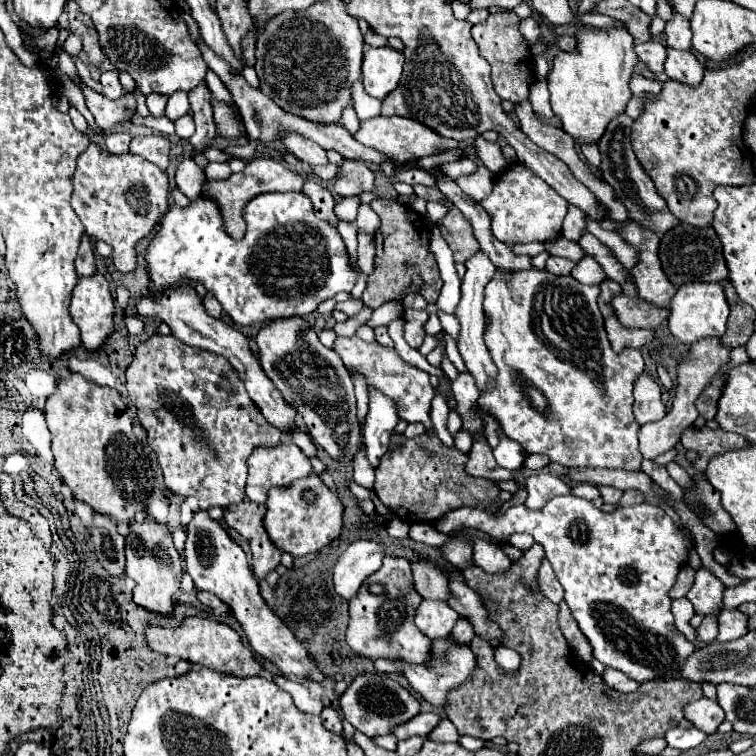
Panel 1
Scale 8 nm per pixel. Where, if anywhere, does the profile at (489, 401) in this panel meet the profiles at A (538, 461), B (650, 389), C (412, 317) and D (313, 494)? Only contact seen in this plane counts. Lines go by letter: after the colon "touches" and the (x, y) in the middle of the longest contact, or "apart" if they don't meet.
A: touches (540, 453)
B: touches (633, 400)
C: apart
D: apart

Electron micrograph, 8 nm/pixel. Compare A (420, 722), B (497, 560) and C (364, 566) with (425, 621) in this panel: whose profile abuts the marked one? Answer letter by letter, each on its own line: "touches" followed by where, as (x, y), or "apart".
A: apart
B: apart
C: apart

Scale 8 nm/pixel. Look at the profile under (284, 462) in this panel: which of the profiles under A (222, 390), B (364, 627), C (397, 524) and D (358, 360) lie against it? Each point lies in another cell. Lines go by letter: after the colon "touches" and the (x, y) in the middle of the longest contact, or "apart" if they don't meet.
A: touches (247, 467)
B: apart
C: apart
D: apart

